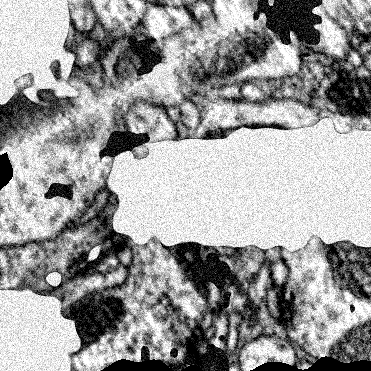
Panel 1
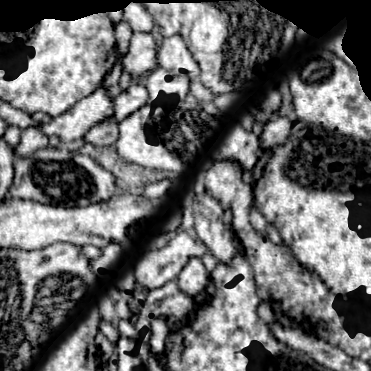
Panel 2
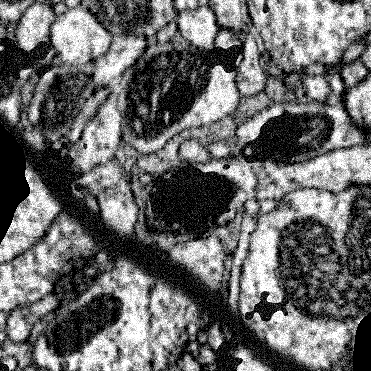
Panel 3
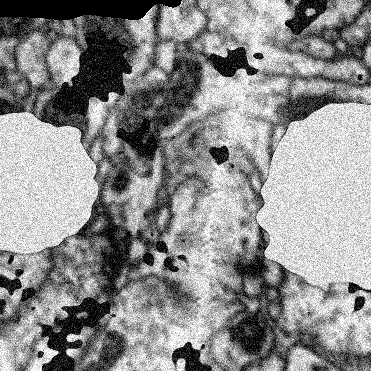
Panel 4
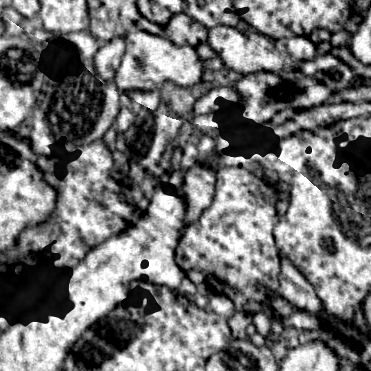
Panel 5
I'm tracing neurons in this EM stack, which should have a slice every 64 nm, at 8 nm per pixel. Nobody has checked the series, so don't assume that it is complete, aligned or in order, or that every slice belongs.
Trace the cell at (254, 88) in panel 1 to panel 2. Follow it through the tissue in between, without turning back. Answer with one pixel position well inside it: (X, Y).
(157, 190)

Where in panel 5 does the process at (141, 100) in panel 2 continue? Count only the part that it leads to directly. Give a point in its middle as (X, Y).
(182, 28)

